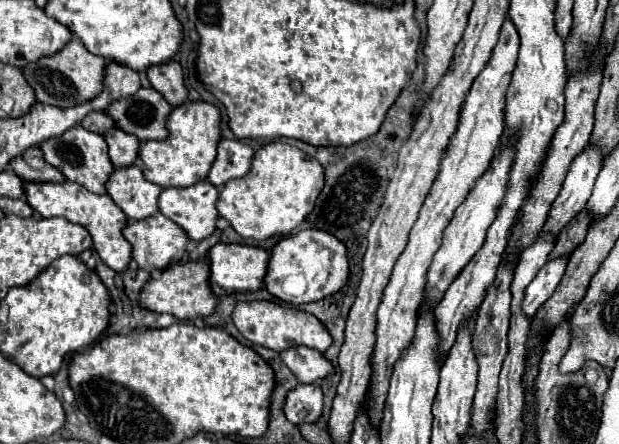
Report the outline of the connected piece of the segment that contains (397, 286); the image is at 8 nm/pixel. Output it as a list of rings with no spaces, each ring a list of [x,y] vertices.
[[[505,18],[503,26],[501,26],[499,42],[493,48],[487,66],[475,78],[475,82],[469,90],[469,96],[467,96],[465,106],[461,110],[457,132],[453,134],[449,146],[447,146],[447,156],[443,158],[441,170],[439,170],[429,194],[427,194],[427,200],[419,212],[415,226],[411,228],[407,248],[397,258],[391,280],[385,288],[383,302],[377,310],[377,342],[375,342],[375,350],[371,356],[373,376],[371,376],[371,384],[369,384],[369,390],[371,390],[369,408],[371,408],[371,418],[375,424],[379,424],[383,418],[383,406],[385,406],[385,398],[387,398],[387,388],[389,388],[393,364],[413,338],[417,310],[423,300],[421,292],[425,290],[427,270],[431,266],[433,254],[441,246],[443,230],[451,222],[457,206],[465,200],[467,192],[473,188],[475,180],[487,170],[491,158],[495,156],[497,146],[501,144],[501,136],[505,132],[505,94],[509,88],[509,78],[513,76],[513,66],[517,64],[517,50],[519,50],[517,28],[513,26],[513,22],[509,22],[509,18]]]

